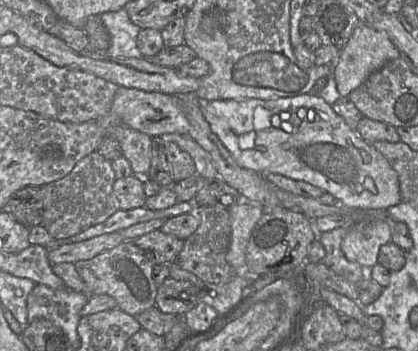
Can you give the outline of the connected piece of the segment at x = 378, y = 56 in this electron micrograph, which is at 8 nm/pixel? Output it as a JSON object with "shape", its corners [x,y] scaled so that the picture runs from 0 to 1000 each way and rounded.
{"shape":[[[859,66],[849,77],[833,120],[816,140],[797,205],[806,256],[816,276],[830,276],[890,208],[955,160],[950,137],[921,94],[890,80],[880,68]]]}

